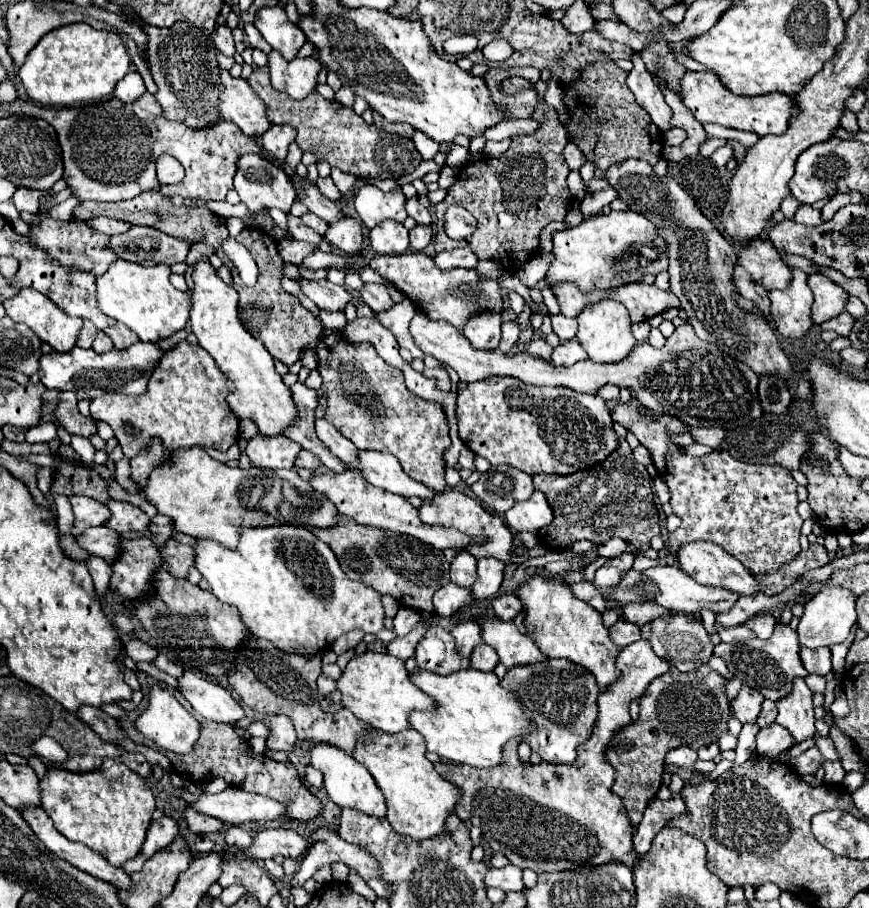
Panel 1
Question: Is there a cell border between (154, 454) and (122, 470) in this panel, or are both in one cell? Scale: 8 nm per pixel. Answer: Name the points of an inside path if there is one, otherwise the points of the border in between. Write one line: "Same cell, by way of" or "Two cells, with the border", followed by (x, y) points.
Two cells, with the border (130, 464), (130, 478), (132, 478), (132, 482), (136, 484), (139, 491)

